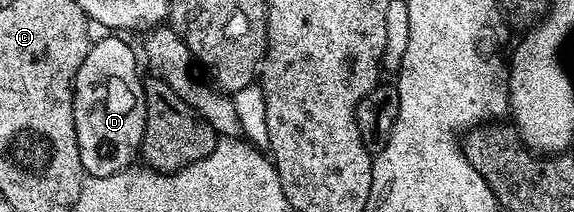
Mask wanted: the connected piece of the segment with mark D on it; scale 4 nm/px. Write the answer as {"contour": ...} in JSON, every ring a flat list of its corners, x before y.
{"contour":[[111,34,107,38,96,41,90,47,87,58,83,58,83,66,79,66,79,70,73,79,73,125,75,126,75,138,79,146,79,158,81,159,81,171,86,177,110,176,116,172,124,172,138,159,141,139,143,138,143,130,145,129,145,85,143,76,137,73,137,60,139,64,139,56,129,49,129,44,125,40,120,40,120,35]]}

